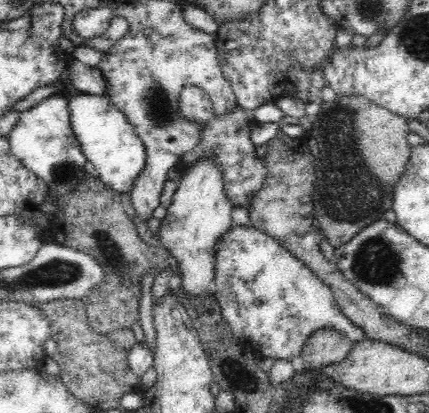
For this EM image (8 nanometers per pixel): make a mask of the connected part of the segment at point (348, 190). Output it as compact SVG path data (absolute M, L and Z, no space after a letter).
M338 96L335 100L323 100L320 112L307 132L316 139L319 158L315 159L314 170L314 215L316 223L323 229L328 243L336 248L348 243L366 225L382 219L384 211L393 204L393 189L404 175L406 165L412 160L412 146L408 143L406 118L397 116L389 109L373 101L356 96Z

